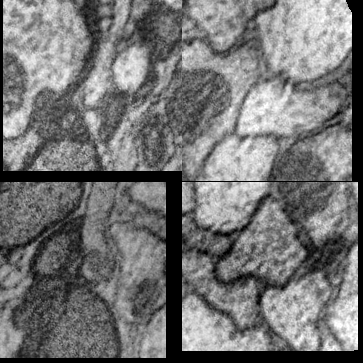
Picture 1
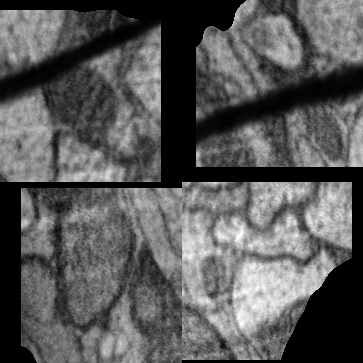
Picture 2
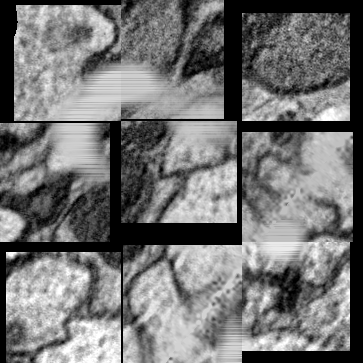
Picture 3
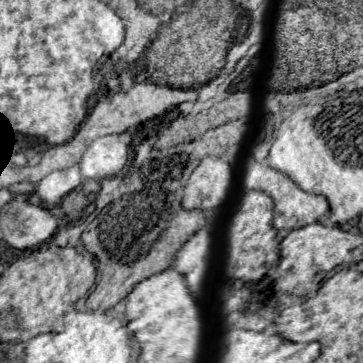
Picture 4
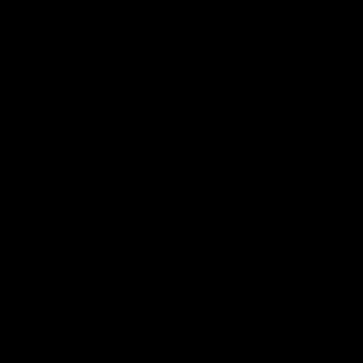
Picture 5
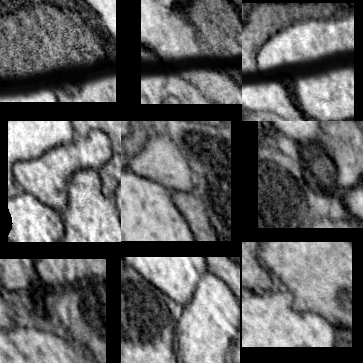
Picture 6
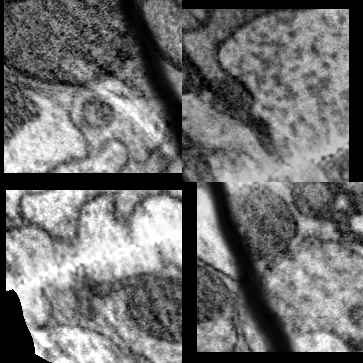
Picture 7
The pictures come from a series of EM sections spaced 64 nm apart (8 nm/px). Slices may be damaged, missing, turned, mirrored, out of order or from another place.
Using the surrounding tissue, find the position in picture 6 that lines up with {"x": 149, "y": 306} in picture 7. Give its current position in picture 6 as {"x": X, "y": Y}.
{"x": 98, "y": 310}

